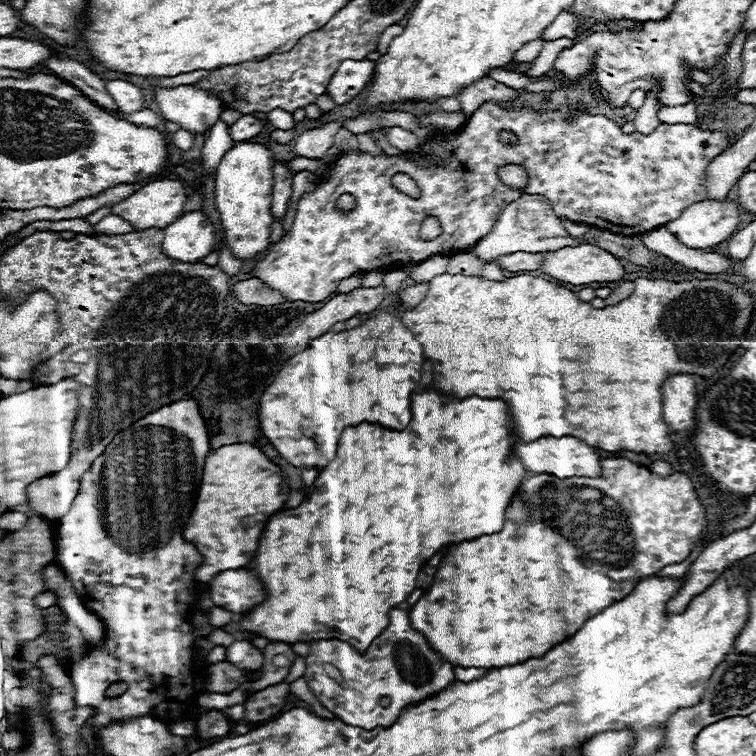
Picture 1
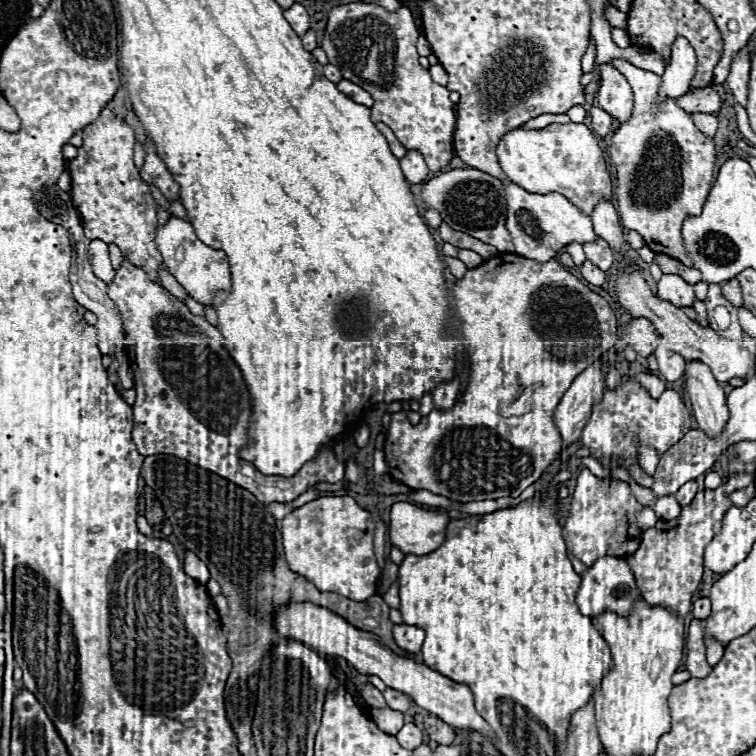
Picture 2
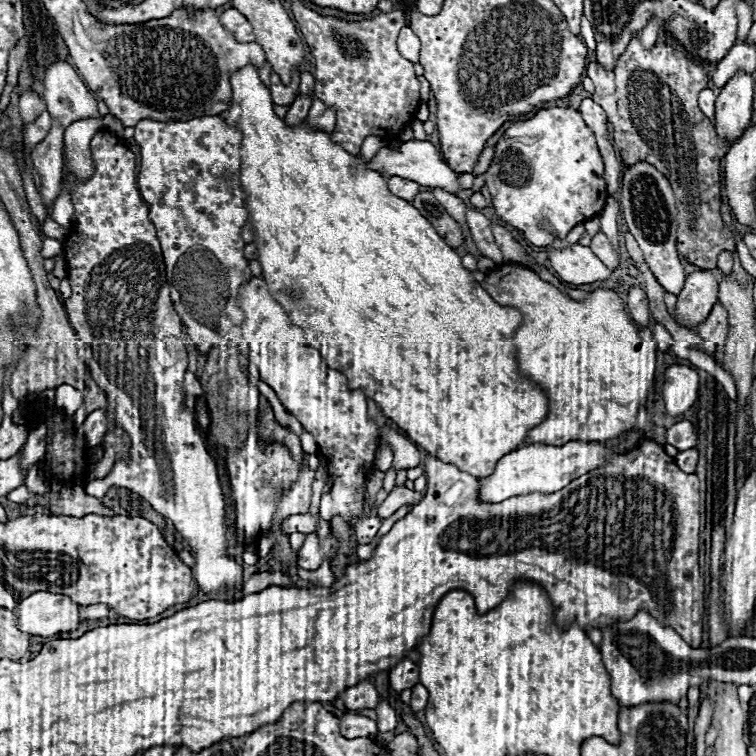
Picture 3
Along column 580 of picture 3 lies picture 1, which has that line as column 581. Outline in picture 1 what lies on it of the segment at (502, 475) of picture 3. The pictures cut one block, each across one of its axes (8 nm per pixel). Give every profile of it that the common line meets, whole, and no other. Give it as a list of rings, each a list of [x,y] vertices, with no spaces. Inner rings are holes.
[[[542,436],[534,442],[520,442],[516,444],[516,454],[522,460],[522,464],[526,466],[526,470],[530,470],[532,474],[554,474],[556,478],[572,478],[572,476],[598,476],[602,472],[600,466],[600,454],[580,442],[574,436],[562,436],[562,438],[554,438],[554,436]]]

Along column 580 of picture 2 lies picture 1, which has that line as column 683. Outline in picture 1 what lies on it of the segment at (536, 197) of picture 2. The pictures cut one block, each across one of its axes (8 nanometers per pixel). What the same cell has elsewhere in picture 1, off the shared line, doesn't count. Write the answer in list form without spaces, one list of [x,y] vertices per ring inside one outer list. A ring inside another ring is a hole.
[[[698,202],[686,208],[680,218],[668,222],[666,230],[688,248],[710,248],[728,240],[738,222],[736,202]]]

